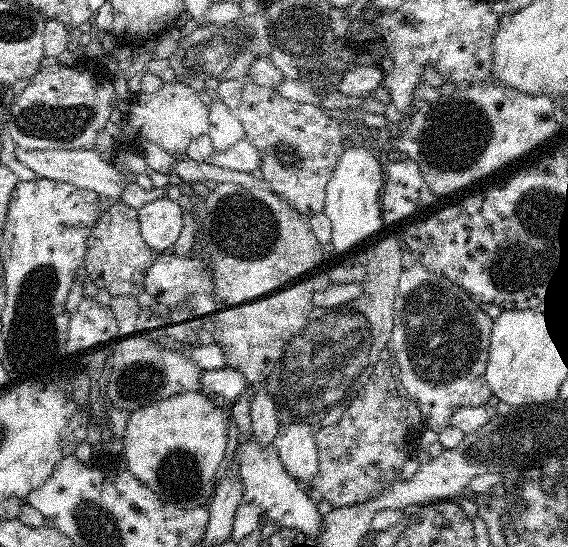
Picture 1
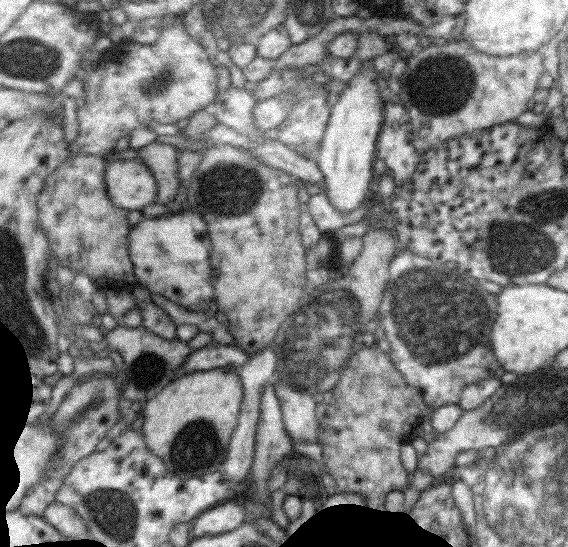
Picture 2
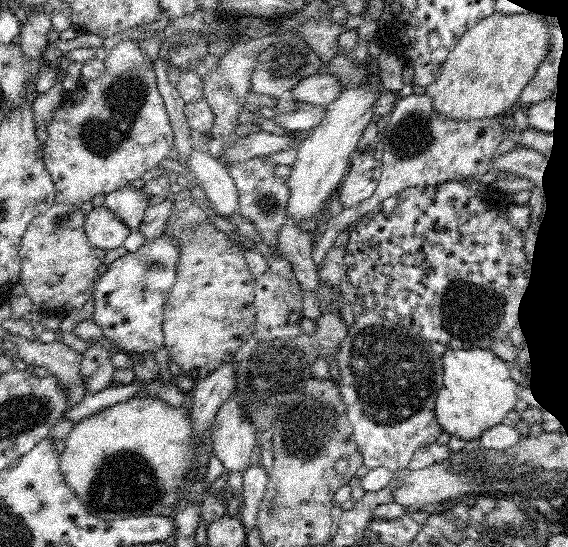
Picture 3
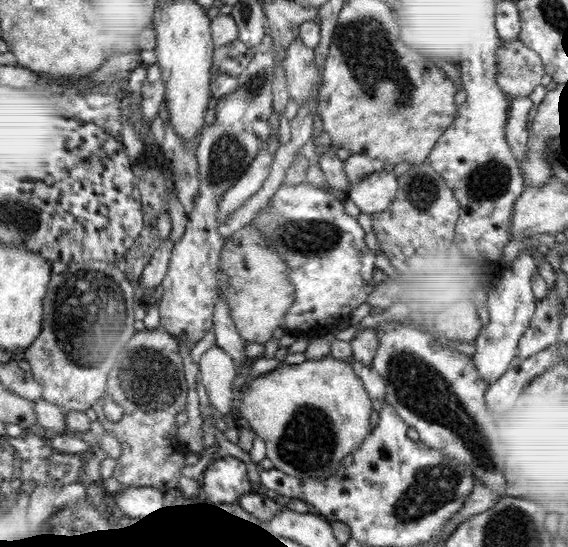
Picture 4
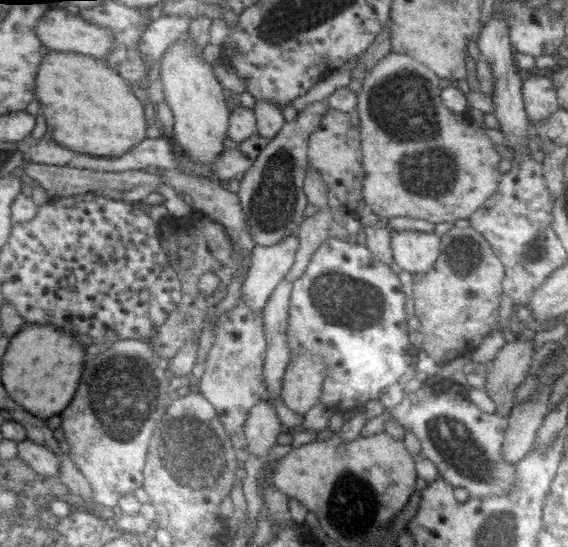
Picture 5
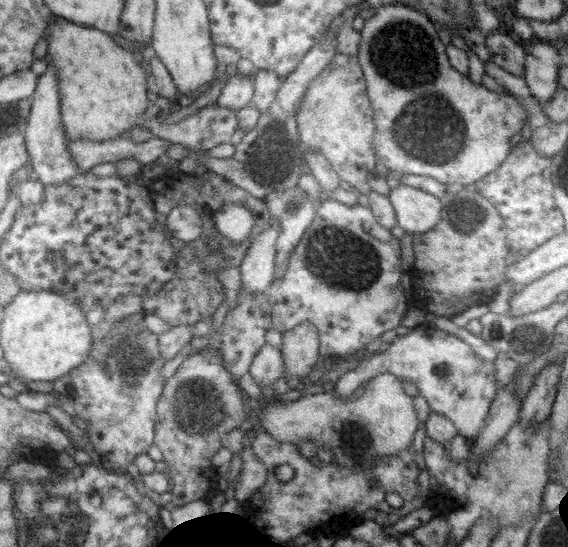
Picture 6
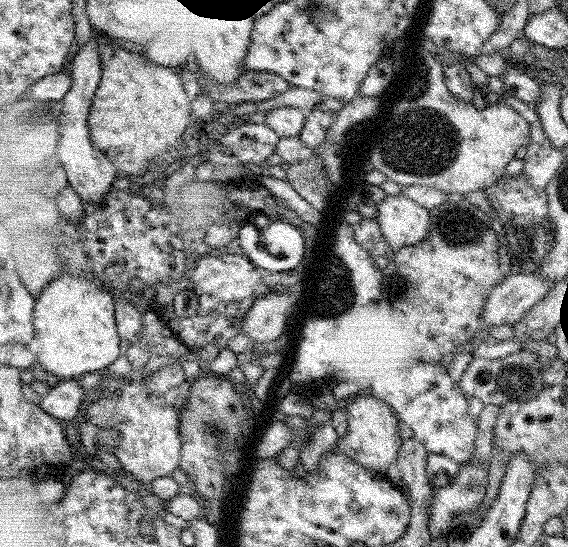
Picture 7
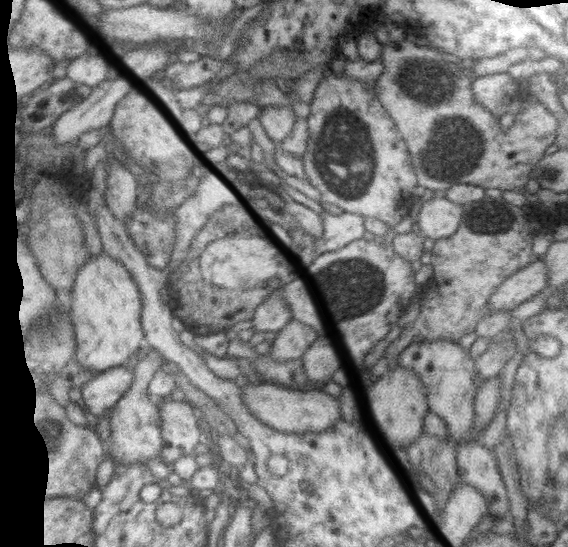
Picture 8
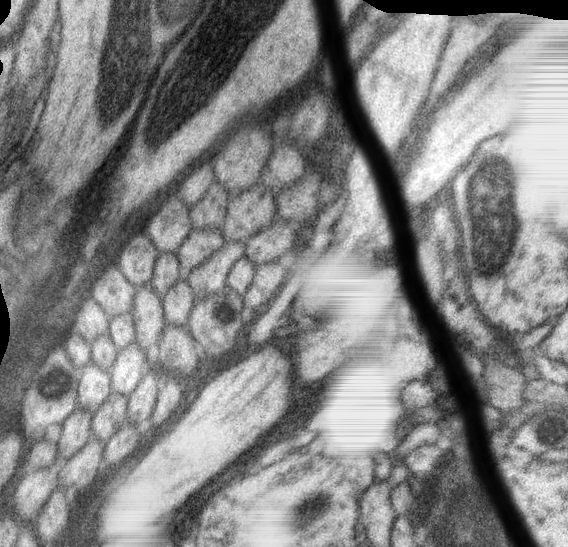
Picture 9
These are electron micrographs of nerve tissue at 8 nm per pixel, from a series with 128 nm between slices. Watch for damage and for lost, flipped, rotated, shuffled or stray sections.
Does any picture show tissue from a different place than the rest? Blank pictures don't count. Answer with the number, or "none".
9

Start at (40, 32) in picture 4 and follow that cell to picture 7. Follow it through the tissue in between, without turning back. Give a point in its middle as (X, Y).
(139, 110)

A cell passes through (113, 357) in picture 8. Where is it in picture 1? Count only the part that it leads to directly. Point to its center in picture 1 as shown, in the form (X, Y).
(528, 352)

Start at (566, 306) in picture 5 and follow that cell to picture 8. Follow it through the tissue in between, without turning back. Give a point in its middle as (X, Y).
(529, 283)

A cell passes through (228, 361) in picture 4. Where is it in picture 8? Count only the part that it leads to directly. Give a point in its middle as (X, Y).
(294, 340)

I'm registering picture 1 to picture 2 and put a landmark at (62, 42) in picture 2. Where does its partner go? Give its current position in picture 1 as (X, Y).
(73, 102)

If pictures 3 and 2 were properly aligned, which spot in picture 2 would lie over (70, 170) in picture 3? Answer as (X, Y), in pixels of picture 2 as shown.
(95, 120)

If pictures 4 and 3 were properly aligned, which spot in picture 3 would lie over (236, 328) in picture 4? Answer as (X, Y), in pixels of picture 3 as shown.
(219, 357)

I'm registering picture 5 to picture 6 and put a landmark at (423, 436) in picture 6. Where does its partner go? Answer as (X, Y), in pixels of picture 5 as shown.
(417, 487)

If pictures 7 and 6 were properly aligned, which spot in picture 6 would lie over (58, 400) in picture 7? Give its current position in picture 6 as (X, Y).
(45, 399)

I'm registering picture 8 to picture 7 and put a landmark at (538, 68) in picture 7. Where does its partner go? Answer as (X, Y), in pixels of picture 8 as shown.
(567, 67)

